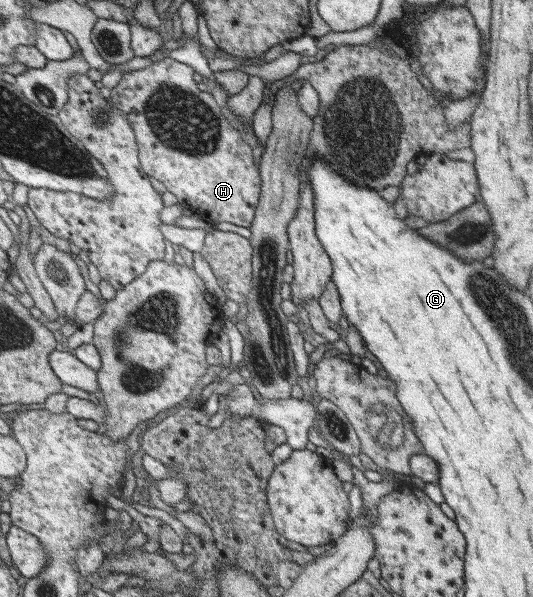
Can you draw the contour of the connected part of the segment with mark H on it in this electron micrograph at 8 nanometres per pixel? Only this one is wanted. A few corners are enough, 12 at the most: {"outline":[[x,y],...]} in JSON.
{"outline":[[169,57],[56,117],[115,194],[31,188],[117,290],[165,257],[163,199],[248,228],[259,175]]}

